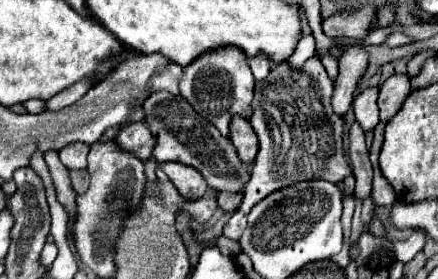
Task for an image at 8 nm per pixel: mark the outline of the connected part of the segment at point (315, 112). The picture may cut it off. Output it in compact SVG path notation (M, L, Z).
M317 56L309 58L301 68L293 68L287 62L277 64L265 80L255 84L251 126L259 136L261 148L245 188L245 198L239 210L227 220L223 236L239 240L251 208L285 186L303 180L327 180L337 184L353 172L345 154L345 120L333 112L331 96L333 82Z

